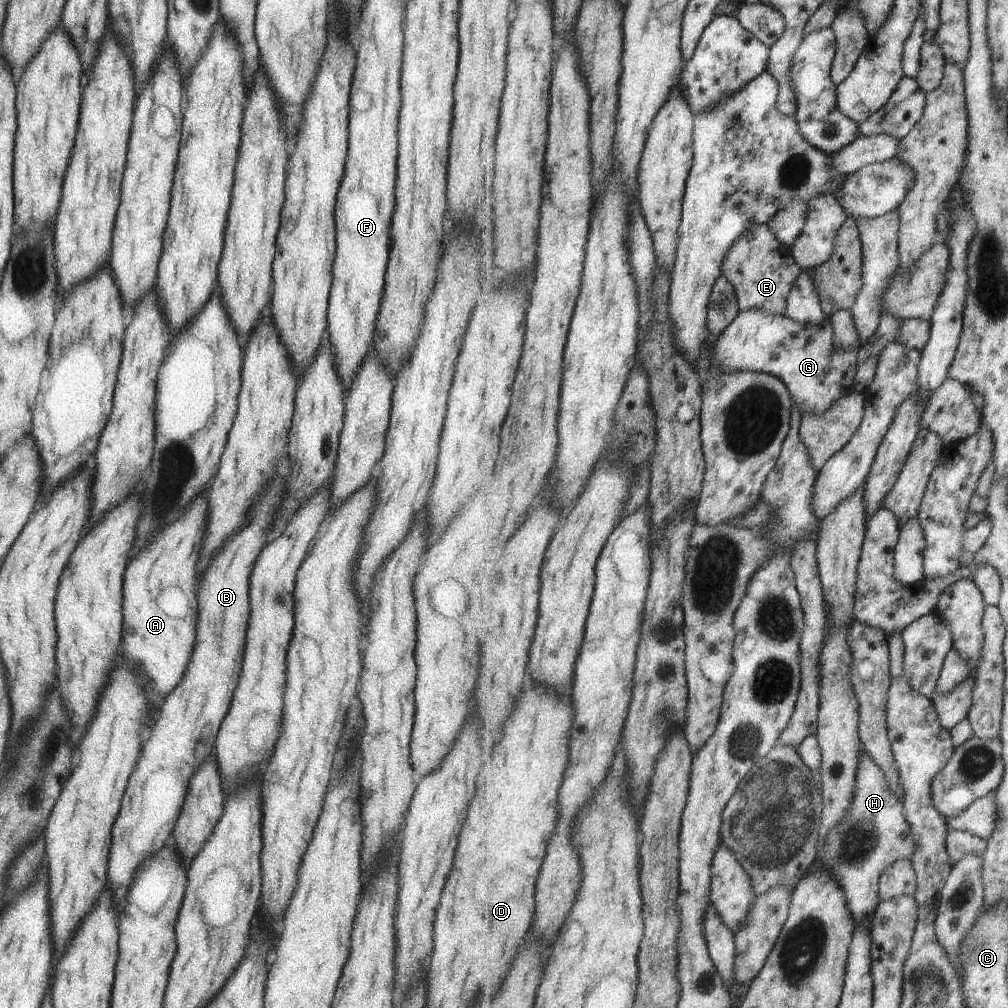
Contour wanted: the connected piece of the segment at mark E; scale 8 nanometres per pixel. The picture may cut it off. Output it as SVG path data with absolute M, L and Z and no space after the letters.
M754 224L736 240L722 264L722 275L730 281L738 296L737 302L740 314L750 310L762 310L772 315L785 316L788 309L789 293L793 290L803 271L802 266L795 260L791 247L787 248L785 244L781 244L775 238L775 234L769 230L769 226L758 224Z

